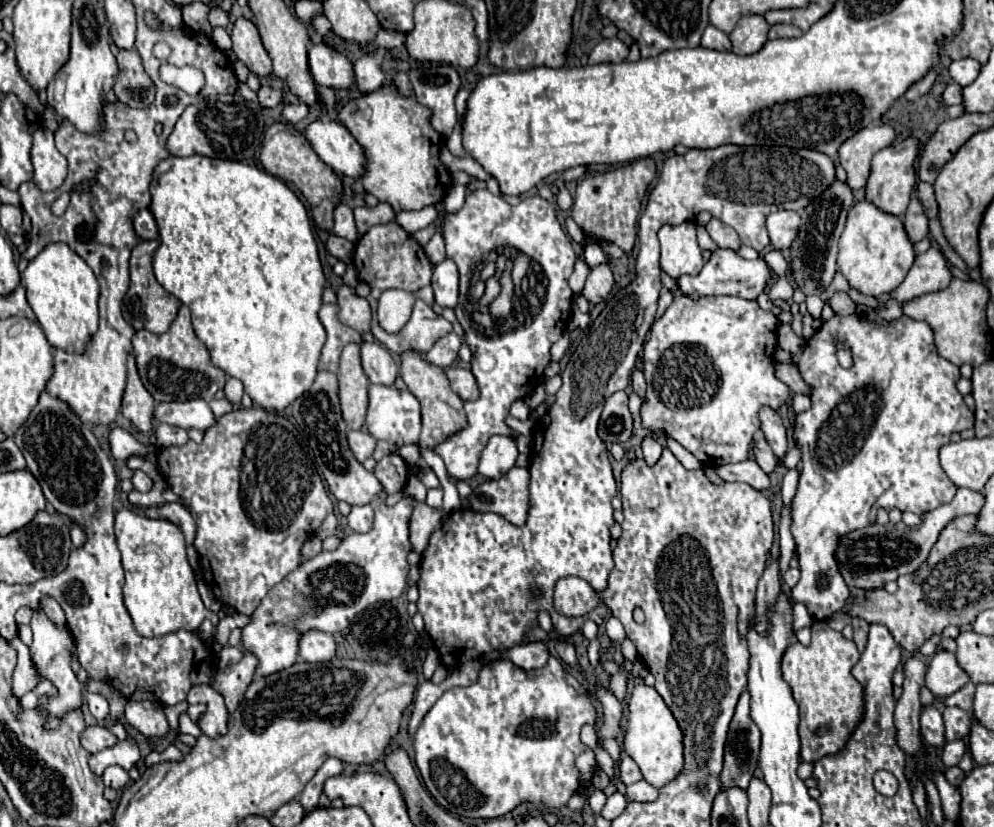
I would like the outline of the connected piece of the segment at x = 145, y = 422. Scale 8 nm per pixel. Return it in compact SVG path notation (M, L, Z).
M128 355L128 383L122 399L122 415L130 419L142 433L150 433L154 427L154 407L154 397L146 391L138 377L134 355Z

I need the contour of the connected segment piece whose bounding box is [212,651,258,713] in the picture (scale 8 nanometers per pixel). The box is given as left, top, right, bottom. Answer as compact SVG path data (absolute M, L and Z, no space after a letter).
M246 651L244 659L236 665L222 667L216 671L216 679L212 687L226 699L226 707L230 713L236 711L238 703L244 699L246 687L254 681L254 671L258 667L258 657Z

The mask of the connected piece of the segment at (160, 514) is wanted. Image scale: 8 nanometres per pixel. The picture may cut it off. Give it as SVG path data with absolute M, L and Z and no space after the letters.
M168 503L164 507L154 507L154 509L146 509L146 515L150 519L166 519L174 525L178 525L186 537L186 545L194 543L194 535L196 535L196 523L192 519L192 515L186 511L184 505L180 503Z

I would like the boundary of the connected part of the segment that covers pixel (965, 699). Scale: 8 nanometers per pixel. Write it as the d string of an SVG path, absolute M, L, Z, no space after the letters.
M968 681L960 691L956 691L954 695L946 697L942 701L942 705L956 705L960 709L966 709L970 711L972 709L972 703L974 703L974 691L976 691L976 685L972 681Z

